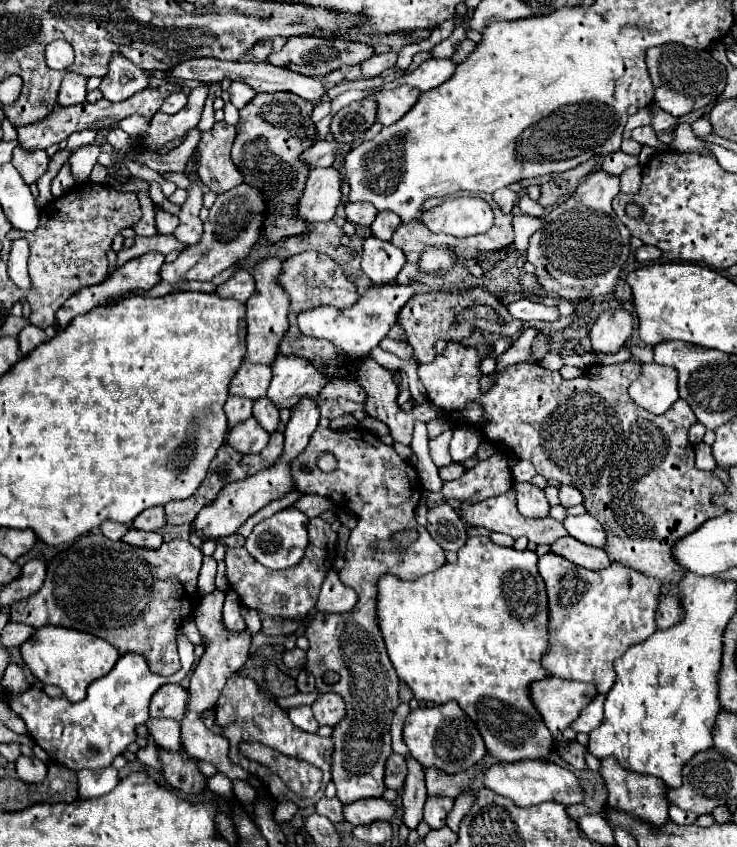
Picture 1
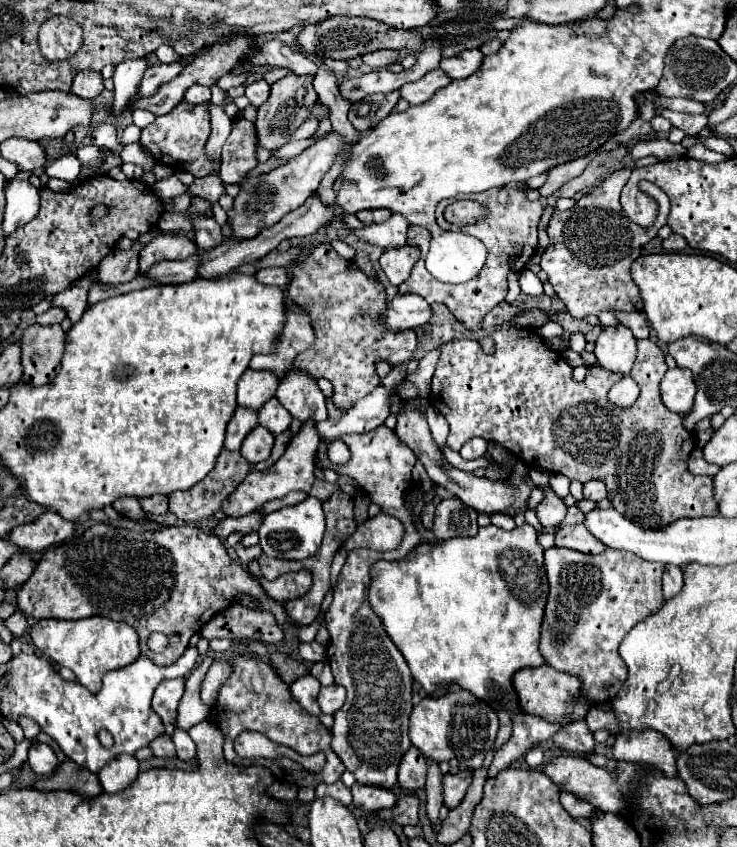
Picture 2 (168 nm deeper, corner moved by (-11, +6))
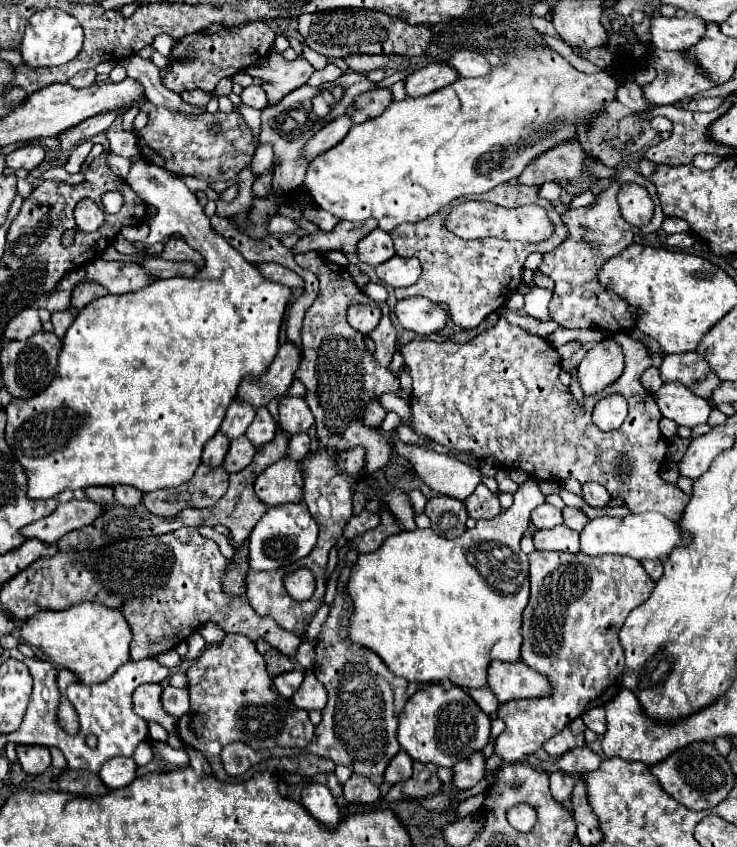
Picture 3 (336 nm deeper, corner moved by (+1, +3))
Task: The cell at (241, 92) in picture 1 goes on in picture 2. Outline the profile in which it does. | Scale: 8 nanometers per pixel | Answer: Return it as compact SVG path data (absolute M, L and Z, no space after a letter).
M264 80L254 82L254 84L248 84L246 96L250 98L250 102L252 102L256 108L260 108L260 106L268 100L268 96L270 96L270 86L268 86Z

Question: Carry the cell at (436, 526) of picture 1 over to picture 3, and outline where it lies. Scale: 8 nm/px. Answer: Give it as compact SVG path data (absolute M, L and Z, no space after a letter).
M432 497L426 503L426 515L430 517L432 531L446 539L460 537L466 529L468 513L464 513L464 503L452 497Z

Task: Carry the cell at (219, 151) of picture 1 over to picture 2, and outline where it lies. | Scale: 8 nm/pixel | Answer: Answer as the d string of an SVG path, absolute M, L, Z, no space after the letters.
M236 118L232 124L230 138L222 146L222 168L220 178L226 184L236 184L256 162L256 128L246 118Z

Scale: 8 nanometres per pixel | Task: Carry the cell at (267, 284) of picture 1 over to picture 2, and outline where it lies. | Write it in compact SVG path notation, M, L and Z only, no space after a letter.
M288 308L286 318L288 322L274 354L254 356L250 362L252 370L268 370L274 372L278 378L284 378L292 370L296 356L314 344L314 332L310 326L310 318L306 318L306 312L298 308Z

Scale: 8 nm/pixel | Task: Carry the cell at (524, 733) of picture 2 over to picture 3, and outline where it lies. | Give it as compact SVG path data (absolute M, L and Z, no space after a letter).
M534 551L530 553L530 589L530 603L522 617L522 661L550 679L552 695L548 699L510 701L500 705L498 717L506 723L506 729L496 739L494 755L504 763L520 761L522 757L536 753L544 741L560 733L572 719L592 707L606 705L606 701L618 695L618 683L624 669L624 653L618 649L618 631L628 613L650 597L654 581L648 577L642 563L632 557Z

